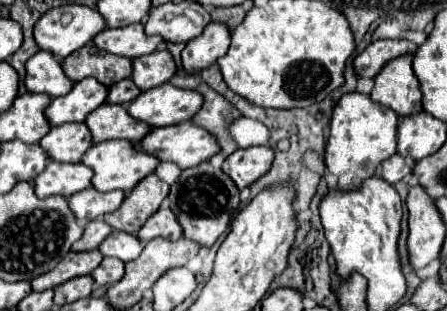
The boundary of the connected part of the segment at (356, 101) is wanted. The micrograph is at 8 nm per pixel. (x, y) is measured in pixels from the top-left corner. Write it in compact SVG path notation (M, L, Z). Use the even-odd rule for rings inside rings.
M347 92L347 94L341 96L341 100L333 108L331 132L329 132L329 138L325 142L325 164L327 164L327 170L333 176L337 176L337 186L339 188L343 188L343 190L357 188L365 178L375 174L377 166L385 158L389 158L391 154L397 152L397 124L399 124L399 116L391 108L385 108L385 106L373 102L367 94Z

